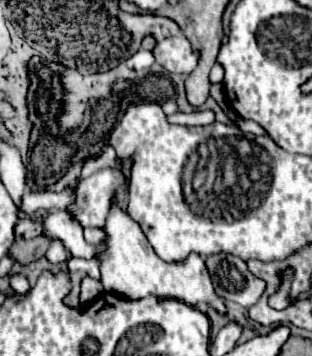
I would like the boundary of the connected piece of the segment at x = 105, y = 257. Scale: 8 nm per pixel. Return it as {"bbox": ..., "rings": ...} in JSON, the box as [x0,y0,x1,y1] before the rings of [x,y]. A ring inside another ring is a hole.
{"bbox":[43,195,225,313],"rings":[[[117,195],[111,199],[111,209],[109,209],[109,215],[105,221],[107,239],[99,245],[91,245],[85,241],[81,223],[69,211],[61,211],[53,217],[47,217],[43,221],[43,229],[47,231],[47,235],[51,239],[53,237],[61,239],[73,257],[99,259],[101,283],[103,283],[105,291],[123,295],[127,299],[141,299],[147,295],[157,295],[157,297],[167,297],[167,299],[179,299],[193,307],[199,303],[209,303],[217,311],[221,311],[221,313],[225,311],[225,301],[215,295],[203,259],[197,253],[191,253],[191,255],[187,255],[187,259],[173,261],[173,263],[165,263],[163,259],[159,259],[159,255],[155,255],[155,251],[151,251],[151,245],[147,243],[147,239],[143,239],[141,227],[119,207]]]}

